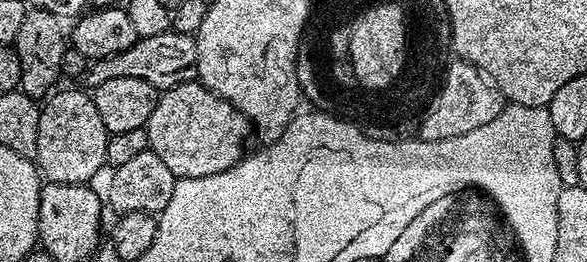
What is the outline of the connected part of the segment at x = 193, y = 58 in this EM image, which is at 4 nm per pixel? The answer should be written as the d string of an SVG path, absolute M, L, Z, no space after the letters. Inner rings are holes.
M168 31L161 35L141 37L129 47L129 51L121 51L121 55L109 55L105 59L94 62L85 74L85 81L91 87L105 83L105 79L145 79L154 89L160 91L171 89L186 81L196 80L197 43L189 33Z

